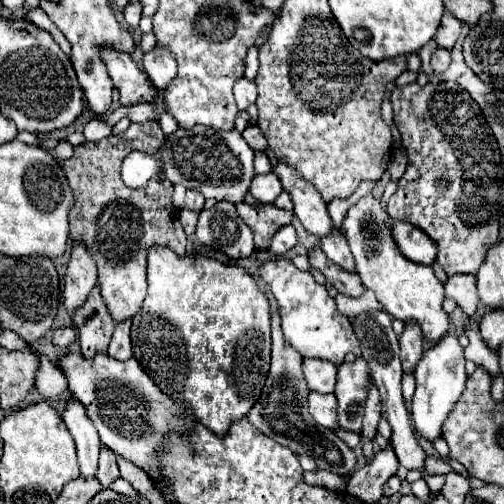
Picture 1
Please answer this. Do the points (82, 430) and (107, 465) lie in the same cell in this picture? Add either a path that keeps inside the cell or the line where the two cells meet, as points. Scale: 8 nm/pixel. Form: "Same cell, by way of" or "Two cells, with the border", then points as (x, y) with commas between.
Two cells, with the border (96, 479), (98, 461), (100, 456), (100, 447), (102, 445)

